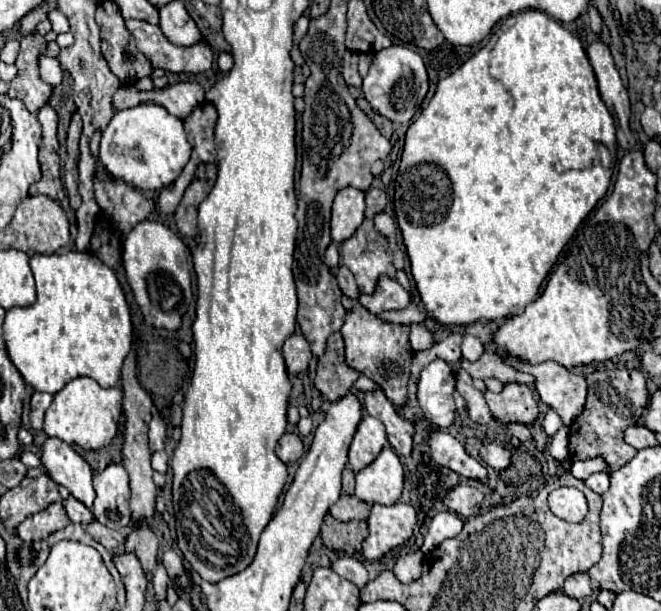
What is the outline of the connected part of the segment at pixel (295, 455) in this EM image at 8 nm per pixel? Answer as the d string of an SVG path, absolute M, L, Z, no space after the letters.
M285 434L277 444L277 456L285 464L298 461L303 456L303 444L297 434Z

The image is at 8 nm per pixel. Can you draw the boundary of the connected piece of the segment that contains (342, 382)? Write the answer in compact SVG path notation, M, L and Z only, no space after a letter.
M341 332L331 334L327 342L327 350L317 362L317 376L313 380L315 388L329 402L337 402L351 390L357 378L359 378L359 372L345 364L345 346L343 346Z

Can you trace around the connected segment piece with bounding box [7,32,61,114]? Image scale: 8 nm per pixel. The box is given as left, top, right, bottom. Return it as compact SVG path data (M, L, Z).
M33 32L21 38L19 58L15 62L17 76L9 84L9 98L21 98L29 112L37 112L43 104L47 104L53 88L39 78L39 58L41 56L59 56L57 42L47 42L41 34Z

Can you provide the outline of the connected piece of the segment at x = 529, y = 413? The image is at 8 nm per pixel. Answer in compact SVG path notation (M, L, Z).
M507 382L499 394L485 392L485 400L491 408L493 418L499 422L531 424L539 414L537 400L527 384Z

